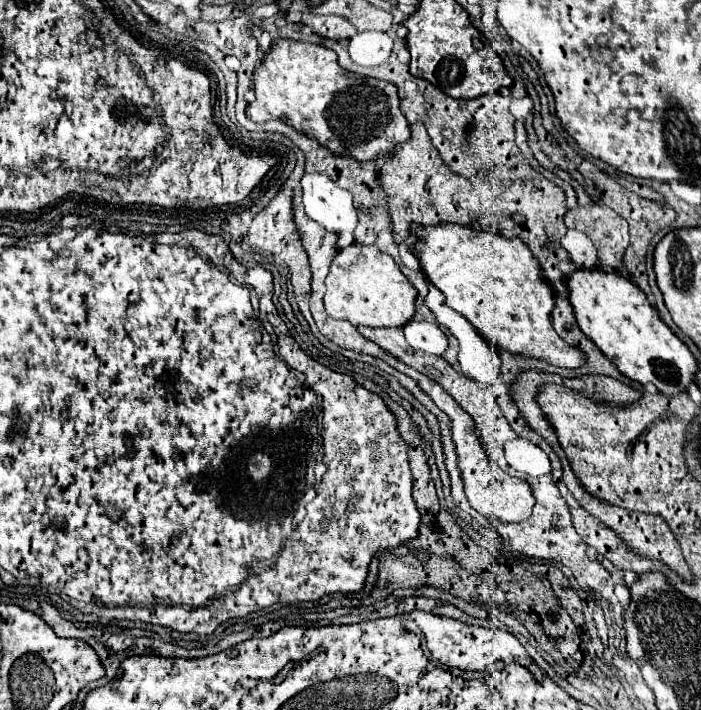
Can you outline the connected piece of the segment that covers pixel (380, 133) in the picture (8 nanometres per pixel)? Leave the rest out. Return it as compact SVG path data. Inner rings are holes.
M287 38L273 40L269 54L265 54L261 64L255 68L253 90L257 98L247 106L247 116L253 122L267 122L281 118L293 128L305 128L301 132L305 134L311 132L311 136L315 136L321 146L329 148L335 154L349 154L357 160L375 160L379 152L389 154L389 150L393 150L397 142L405 142L411 136L409 122L399 110L397 86L385 80L347 72L345 68L339 66L335 52L319 44L297 42Z

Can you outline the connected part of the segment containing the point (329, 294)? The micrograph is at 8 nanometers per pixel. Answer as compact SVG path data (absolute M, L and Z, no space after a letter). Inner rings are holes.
M355 242L335 256L323 298L329 316L347 320L353 326L405 326L415 314L415 300L417 290L389 254L377 250L377 246L357 246Z

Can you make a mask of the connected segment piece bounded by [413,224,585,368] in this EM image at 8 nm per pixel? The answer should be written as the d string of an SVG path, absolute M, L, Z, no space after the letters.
M449 224L449 226L413 226L413 234L417 236L417 242L415 242L415 254L421 262L421 270L429 276L429 280L433 282L433 286L437 290L441 290L441 294L445 296L445 304L453 310L457 310L461 316L465 316L481 336L485 336L489 342L493 342L493 346L497 348L503 348L507 352L515 352L517 356L525 356L525 358L537 358L537 360L545 360L547 364L553 364L553 366L561 366L561 368L579 368L585 364L585 352L579 350L579 348L573 348L571 344L567 344L553 328L551 324L551 310L555 306L555 298L553 298L553 290L549 286L549 282L545 282L543 274L541 274L541 266L537 262L537 258L531 254L531 250L517 238L503 238L501 234L491 234L487 230L471 230L467 226L459 226L459 224Z

